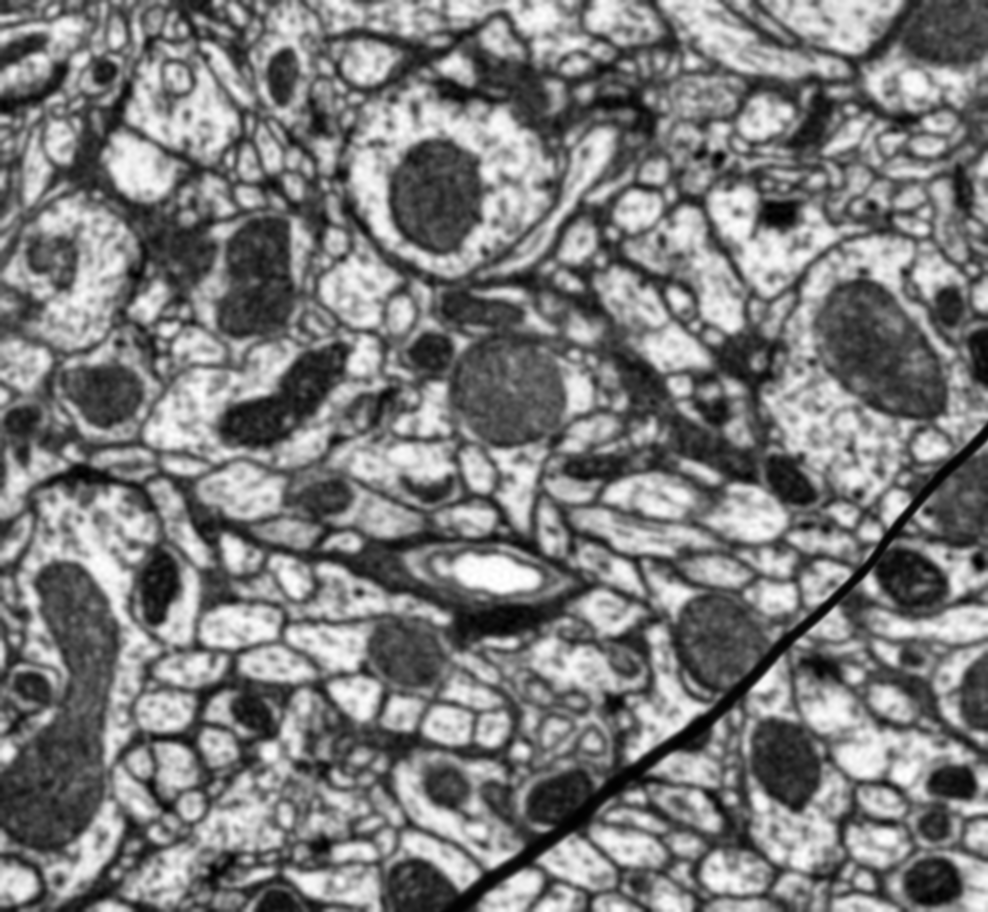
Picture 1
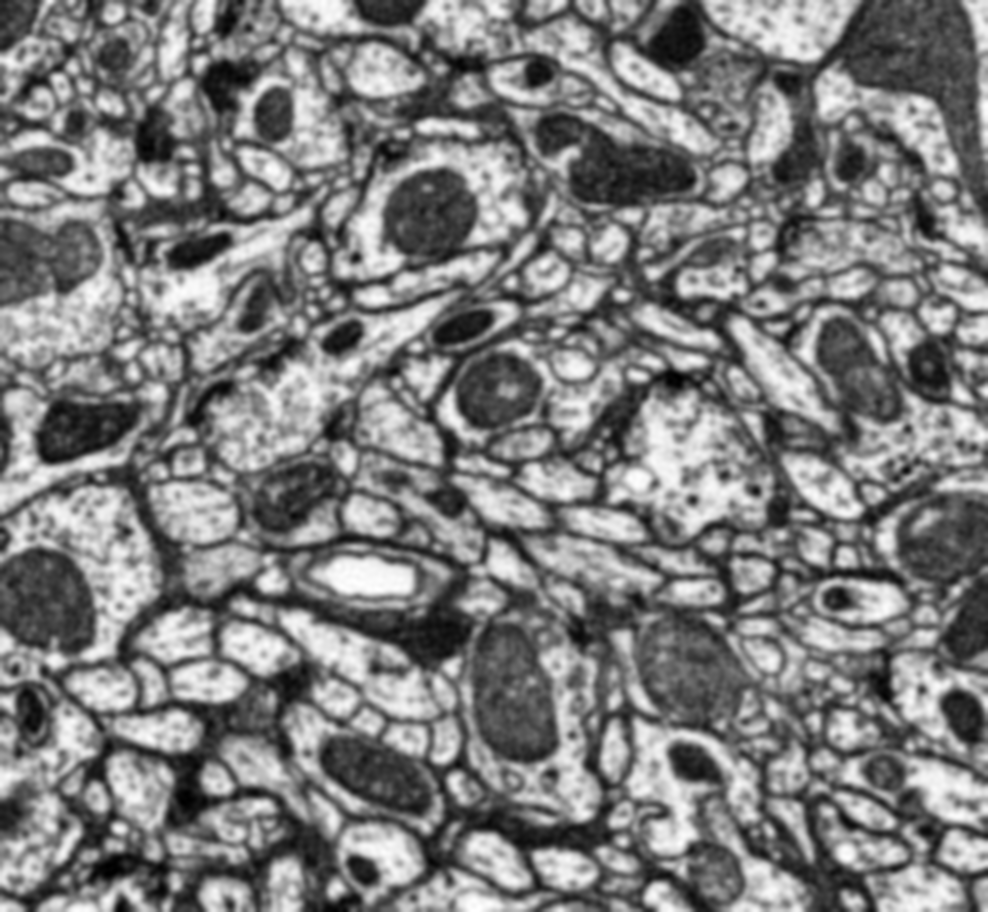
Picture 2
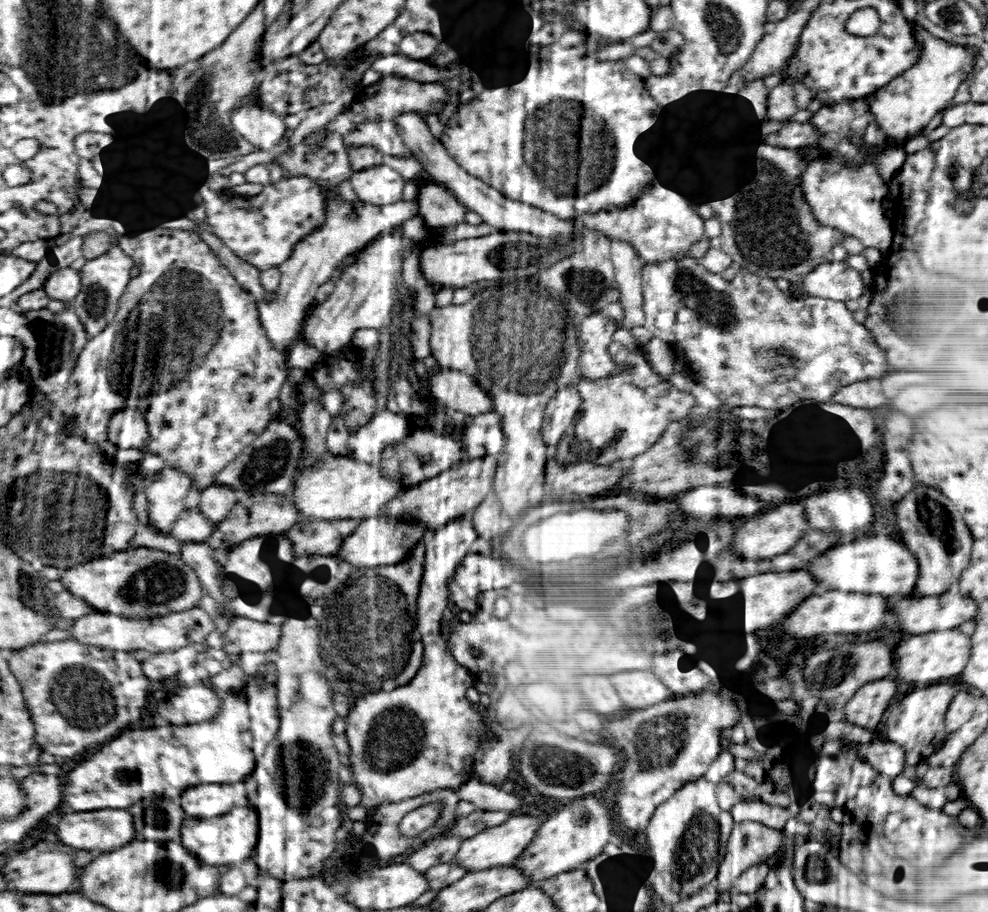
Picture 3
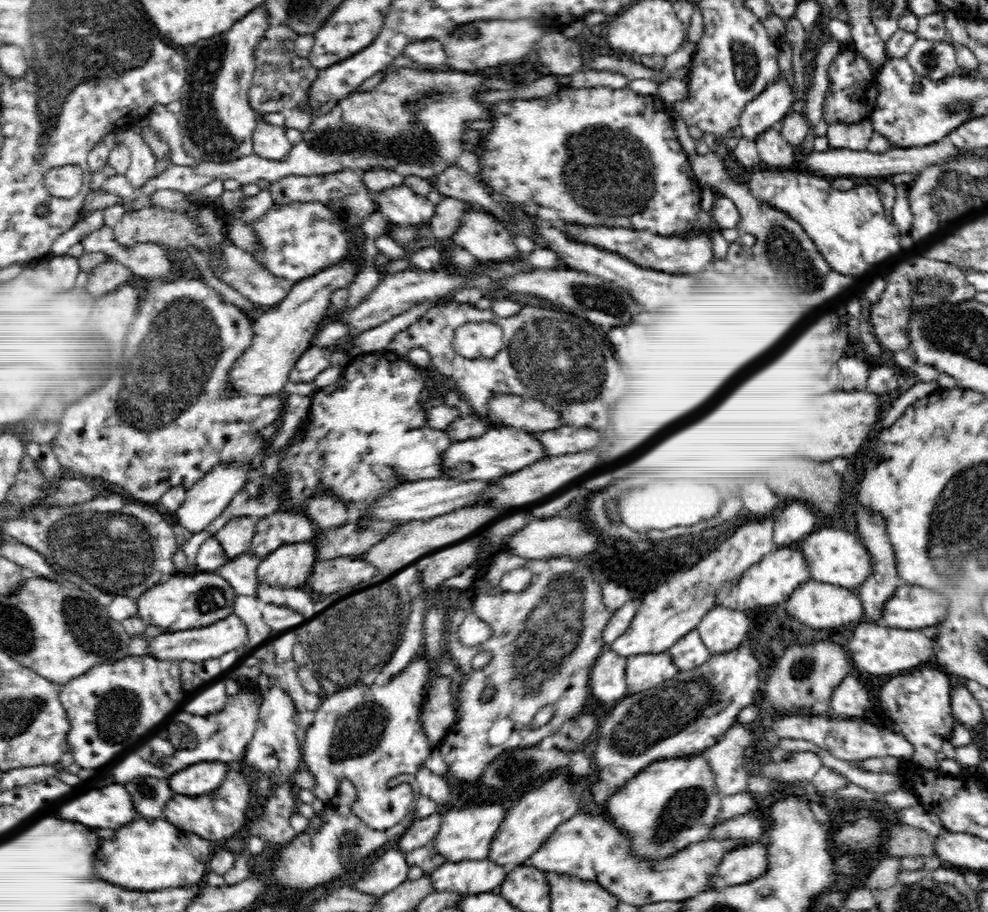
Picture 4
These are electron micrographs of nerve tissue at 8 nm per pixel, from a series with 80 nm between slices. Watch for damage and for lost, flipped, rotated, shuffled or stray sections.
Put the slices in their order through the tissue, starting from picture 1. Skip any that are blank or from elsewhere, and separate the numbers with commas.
1, 3, 4, 2

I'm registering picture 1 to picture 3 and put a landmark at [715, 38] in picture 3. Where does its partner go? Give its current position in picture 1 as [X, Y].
[290, 91]

